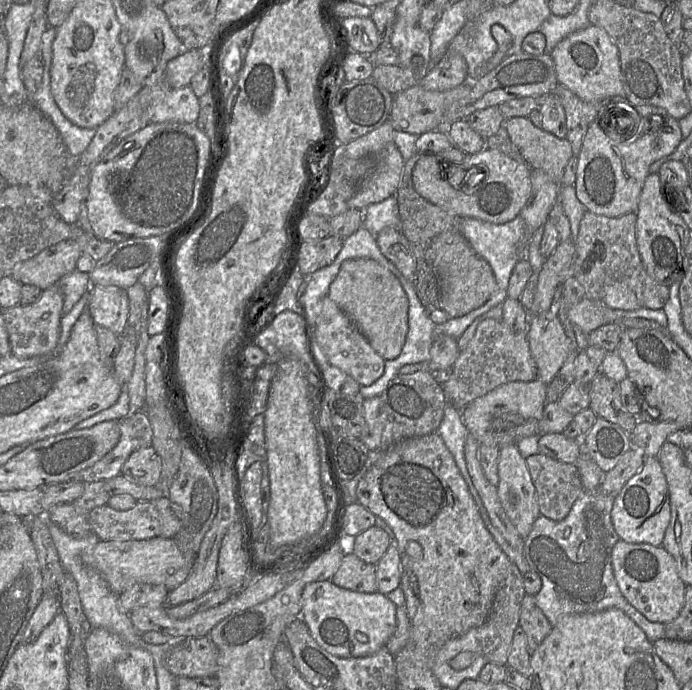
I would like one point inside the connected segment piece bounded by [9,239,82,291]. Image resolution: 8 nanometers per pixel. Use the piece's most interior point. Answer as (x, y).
(45, 269)

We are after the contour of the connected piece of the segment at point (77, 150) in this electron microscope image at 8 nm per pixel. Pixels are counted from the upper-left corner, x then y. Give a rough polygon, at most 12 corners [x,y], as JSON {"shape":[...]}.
{"shape":[[36,106],[60,133],[68,154],[78,158],[96,128],[83,128],[63,113]]}

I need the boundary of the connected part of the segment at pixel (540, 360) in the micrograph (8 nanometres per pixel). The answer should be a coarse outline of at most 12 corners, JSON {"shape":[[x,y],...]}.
{"shape":[[554,309],[530,318],[537,379],[550,383],[571,350]]}

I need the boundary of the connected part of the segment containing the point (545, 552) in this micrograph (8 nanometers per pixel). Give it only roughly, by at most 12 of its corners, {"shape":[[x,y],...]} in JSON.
{"shape":[[585,491],[523,539],[553,627],[619,609],[654,643],[664,624],[624,598],[613,496]]}

